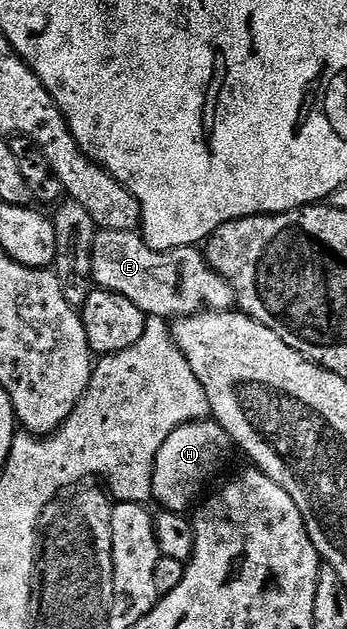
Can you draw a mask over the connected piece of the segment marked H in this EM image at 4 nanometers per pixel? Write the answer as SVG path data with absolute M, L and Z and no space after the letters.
M192 421L183 423L161 445L155 458L155 473L151 476L149 491L163 502L162 506L176 513L186 512L191 502L196 502L195 494L203 487L203 482L211 475L215 462L223 455L223 446L229 443L229 436L218 422Z

